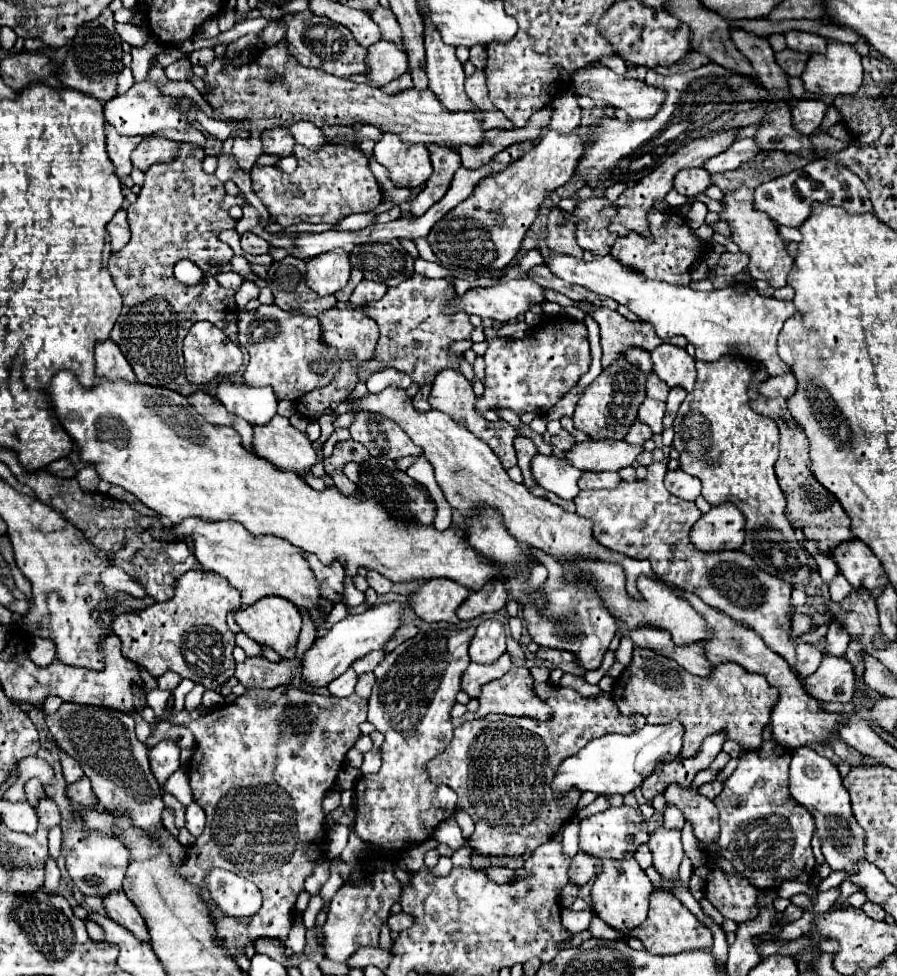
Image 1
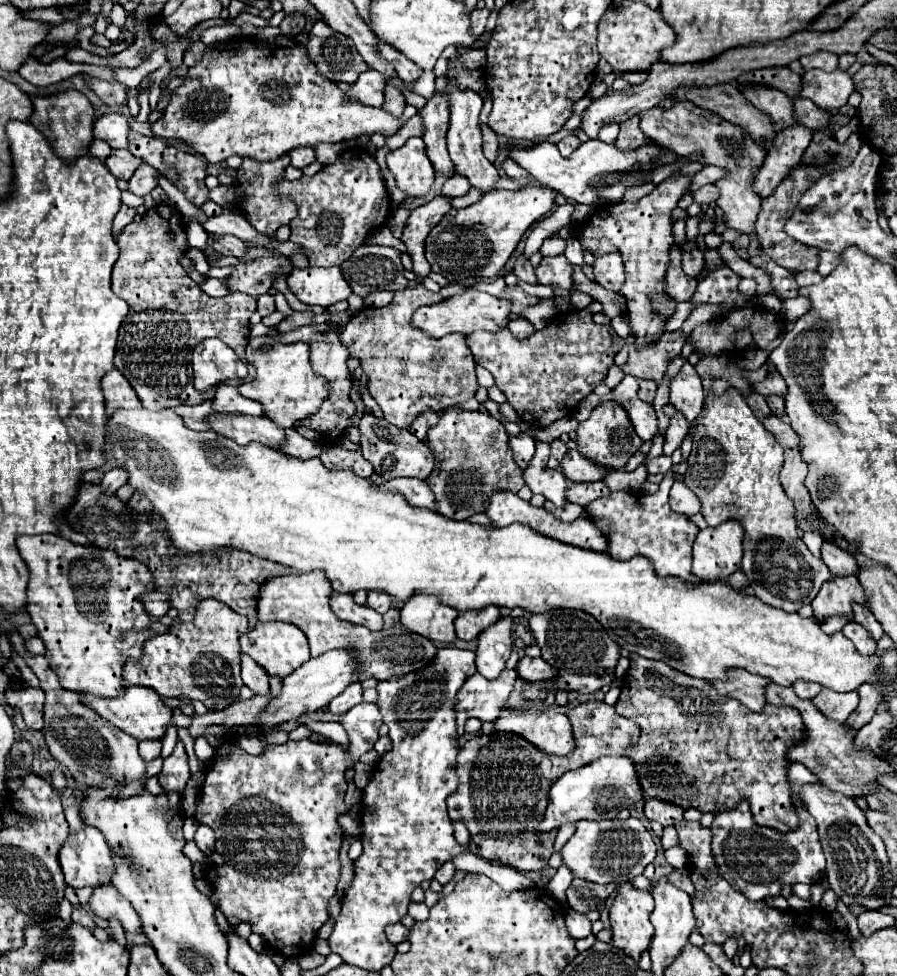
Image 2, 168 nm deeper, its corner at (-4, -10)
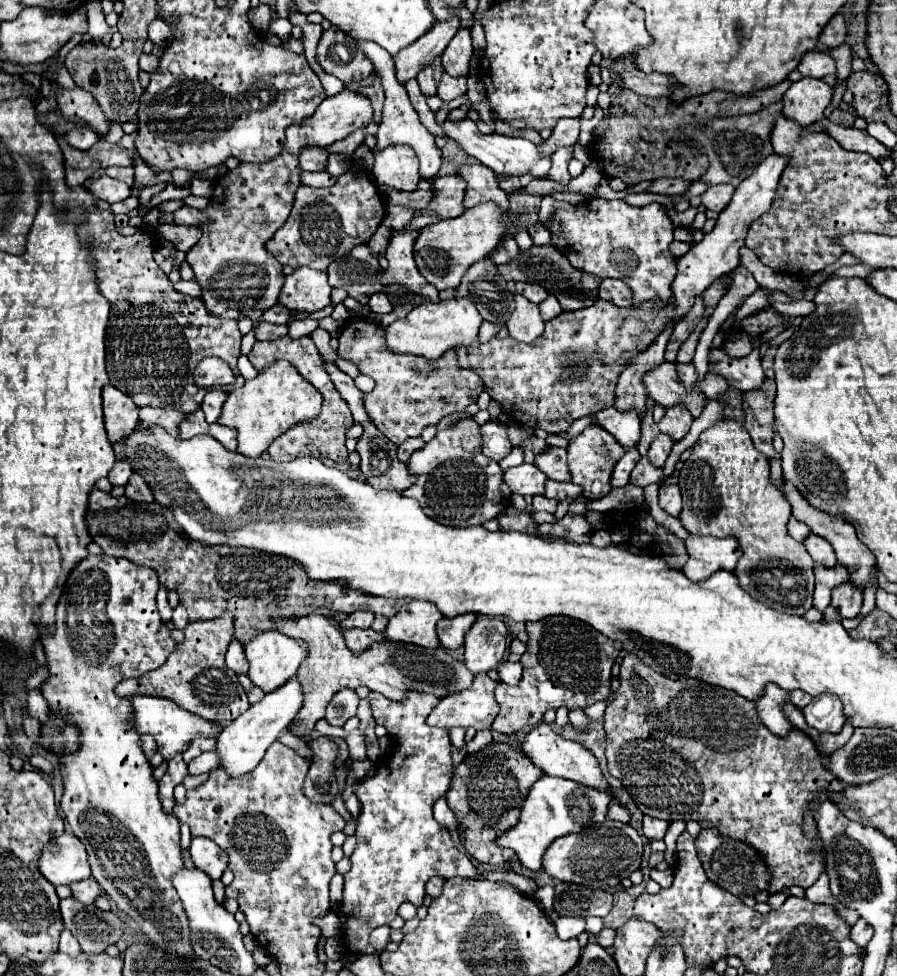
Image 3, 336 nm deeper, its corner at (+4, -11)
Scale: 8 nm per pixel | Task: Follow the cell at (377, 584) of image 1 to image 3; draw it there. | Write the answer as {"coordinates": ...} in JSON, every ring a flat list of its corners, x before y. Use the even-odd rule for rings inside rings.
{"coordinates":[[355,611,355,613,347,615,347,619,343,619,339,625,341,625,341,629,345,629,345,627,369,629,371,623,373,623,373,615,369,611]]}

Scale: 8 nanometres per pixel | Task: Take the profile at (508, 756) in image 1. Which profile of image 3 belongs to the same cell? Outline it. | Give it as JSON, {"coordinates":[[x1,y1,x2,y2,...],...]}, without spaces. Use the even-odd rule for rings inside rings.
{"coordinates":[[491,743,481,753,465,757,465,761,455,769,447,801,451,811,459,821,461,843,467,853,479,863,487,865,505,865,515,853,495,845,495,839,509,831,521,813,521,805,529,793,529,787,543,775,539,767,531,763,521,751,511,749,509,745]]}

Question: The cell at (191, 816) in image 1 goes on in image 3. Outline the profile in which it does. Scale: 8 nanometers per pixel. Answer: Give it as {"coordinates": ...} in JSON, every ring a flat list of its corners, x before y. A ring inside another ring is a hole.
{"coordinates":[[195,837,191,841,189,853,191,853,195,867,199,867,207,875,211,875,211,879,221,879,221,875,227,869,227,863,229,863,229,857,225,855,225,851,221,851,221,847,217,847,211,839]]}

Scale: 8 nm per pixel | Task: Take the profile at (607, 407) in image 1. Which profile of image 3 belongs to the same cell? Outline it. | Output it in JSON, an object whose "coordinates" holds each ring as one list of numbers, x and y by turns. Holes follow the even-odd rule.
{"coordinates":[[589,425,581,435,571,439,571,443,567,447,567,463,569,463,569,471,571,471,571,481,583,489,583,497,601,499,601,497,609,495,611,471,613,471,615,463,623,457,623,453,625,453,625,449,621,447,621,443,617,443,617,439,613,439,613,435,609,435,607,431,603,431,597,425,595,427]]}

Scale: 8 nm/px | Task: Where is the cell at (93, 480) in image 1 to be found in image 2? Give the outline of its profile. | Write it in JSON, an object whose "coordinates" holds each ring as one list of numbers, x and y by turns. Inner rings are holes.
{"coordinates":[[113,468,113,470,105,472,105,476,103,476,103,480,101,480,99,486,101,486,101,490,105,490,105,494,115,494,127,482,127,478,129,478,127,470]]}

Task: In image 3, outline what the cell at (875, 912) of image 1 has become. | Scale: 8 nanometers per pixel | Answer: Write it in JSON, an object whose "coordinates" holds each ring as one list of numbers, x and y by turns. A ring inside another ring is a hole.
{"coordinates":[[859,919,853,927,851,927,851,939,859,945,865,947,873,937,873,927,869,927,869,923,865,923,865,919]]}

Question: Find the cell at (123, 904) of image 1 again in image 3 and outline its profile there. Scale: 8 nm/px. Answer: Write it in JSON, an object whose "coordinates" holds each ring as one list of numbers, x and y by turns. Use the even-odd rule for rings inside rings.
{"coordinates":[[93,877,81,879,77,883,71,883,69,887,71,887,71,895,75,899,79,899,81,903,85,903,85,905,95,903,95,899,101,895,101,887,99,887,99,883]]}

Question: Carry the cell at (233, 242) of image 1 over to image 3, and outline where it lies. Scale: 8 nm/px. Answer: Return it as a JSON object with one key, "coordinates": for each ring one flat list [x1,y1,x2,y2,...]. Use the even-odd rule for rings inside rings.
{"coordinates":[[57,137,57,141,65,155,65,175,69,187,83,185,99,169,113,165,119,167,133,165,133,159,127,155,127,151,121,149,119,145,111,145,109,141,101,141,101,145,93,145,89,151,69,147,63,137]]}

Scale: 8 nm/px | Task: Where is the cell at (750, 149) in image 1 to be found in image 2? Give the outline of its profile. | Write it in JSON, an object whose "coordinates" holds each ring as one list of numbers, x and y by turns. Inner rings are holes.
{"coordinates":[[705,166,701,172,697,172,697,174,693,176,693,180,695,180,695,182,691,182,691,192,693,192,693,190,697,190,697,188,701,188,701,186,705,186,705,184,715,184,717,180,725,178,727,174,729,174,729,172,727,172,725,168]]}

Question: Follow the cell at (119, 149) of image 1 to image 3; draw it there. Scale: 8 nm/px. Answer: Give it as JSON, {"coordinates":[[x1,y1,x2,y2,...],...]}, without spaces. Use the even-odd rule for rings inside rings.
{"coordinates":[[109,167,105,169,105,173,113,179,119,179,123,183,127,183,129,187,133,187,133,167]]}

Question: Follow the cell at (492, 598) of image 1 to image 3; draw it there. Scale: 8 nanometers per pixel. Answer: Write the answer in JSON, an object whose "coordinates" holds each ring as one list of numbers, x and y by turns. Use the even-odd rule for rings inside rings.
{"coordinates":[[473,613,457,615,451,619,441,619,441,623,437,623,437,637,441,639,441,645,445,649,459,649,463,645,465,633,471,629,475,619,477,615]]}

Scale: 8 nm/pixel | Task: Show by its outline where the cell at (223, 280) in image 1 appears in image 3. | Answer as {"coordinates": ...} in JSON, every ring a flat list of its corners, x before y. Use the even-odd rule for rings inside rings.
{"coordinates":[[179,281,173,285,179,293,183,295,191,295,191,297,201,297,201,287,195,281]]}

